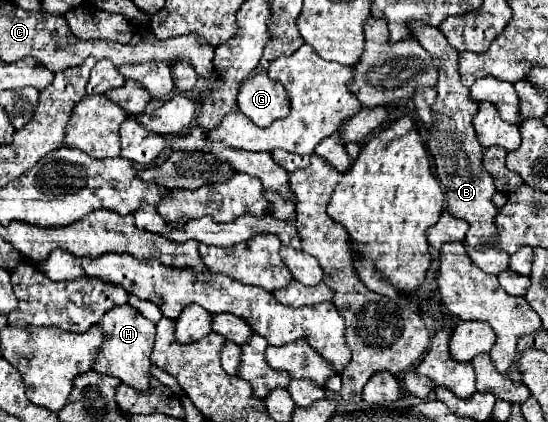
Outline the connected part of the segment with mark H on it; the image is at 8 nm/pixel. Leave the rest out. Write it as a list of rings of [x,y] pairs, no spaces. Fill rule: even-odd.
[[[120,306],[120,308],[112,308],[112,312],[108,312],[108,316],[104,316],[104,320],[100,320],[100,326],[104,328],[104,348],[100,348],[100,356],[96,358],[94,370],[120,378],[124,384],[146,392],[150,388],[150,355],[152,353],[156,325],[152,324],[148,318],[144,318],[136,308],[132,306]]]

